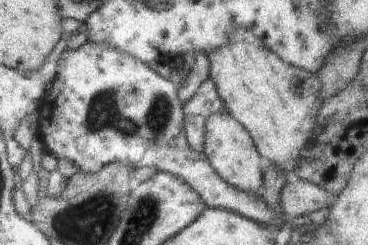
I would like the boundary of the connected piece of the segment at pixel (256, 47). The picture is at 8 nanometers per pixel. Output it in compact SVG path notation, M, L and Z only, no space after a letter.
M236 29L225 45L207 52L210 62L209 77L215 82L215 90L223 100L224 110L231 114L250 133L255 147L265 165L279 166L287 172L294 170L300 160L301 150L313 139L316 117L321 107L319 78L315 73L284 62L270 50L258 35L250 29Z

